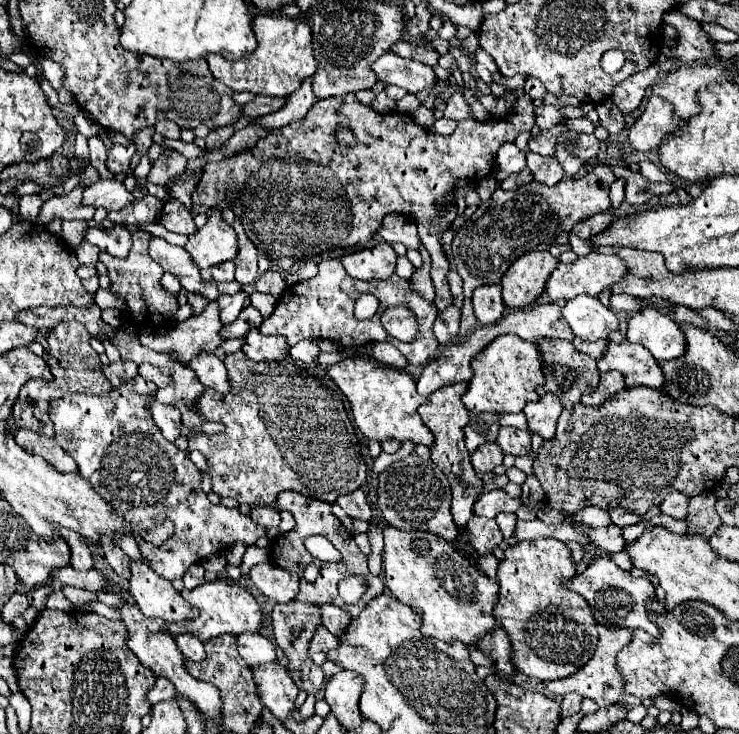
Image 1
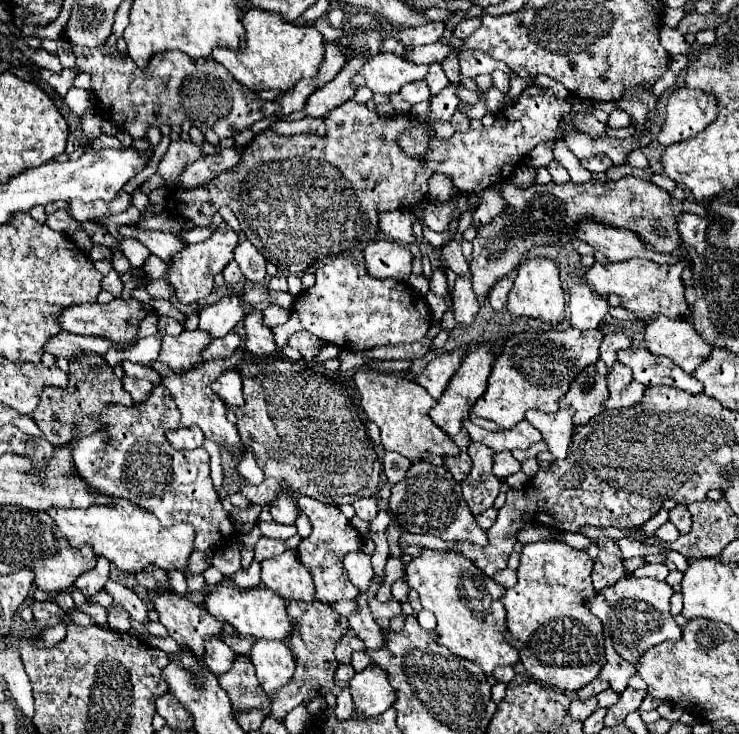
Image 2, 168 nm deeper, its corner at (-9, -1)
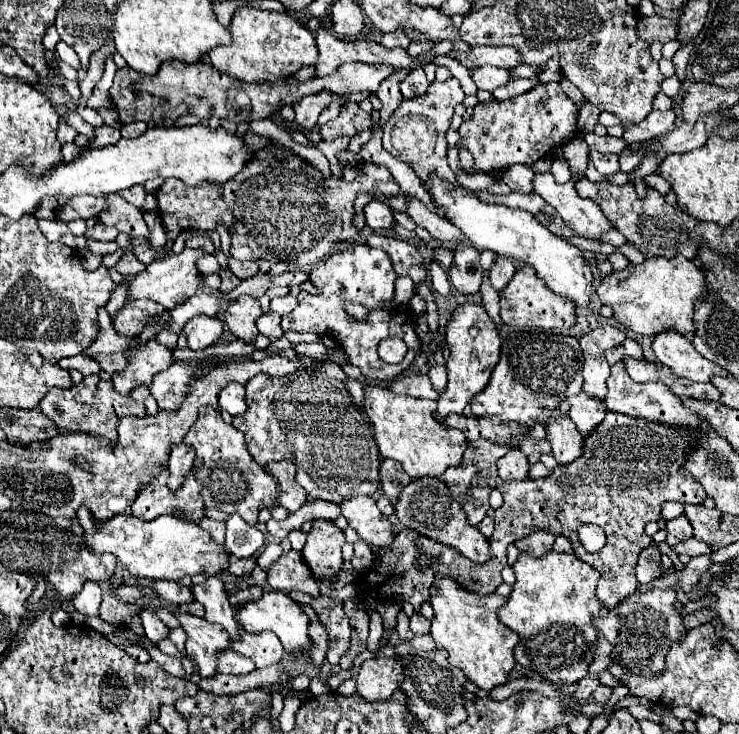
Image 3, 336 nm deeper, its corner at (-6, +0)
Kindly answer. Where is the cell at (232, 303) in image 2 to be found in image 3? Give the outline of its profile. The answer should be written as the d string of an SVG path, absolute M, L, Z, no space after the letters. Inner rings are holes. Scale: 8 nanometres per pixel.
M199 315L189 319L189 323L183 327L183 333L187 335L189 349L199 351L213 345L213 341L219 339L219 335L223 333L223 323L217 317Z

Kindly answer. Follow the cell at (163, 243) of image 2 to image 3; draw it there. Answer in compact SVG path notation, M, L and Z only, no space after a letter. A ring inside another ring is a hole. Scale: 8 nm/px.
M107 195L105 201L109 207L99 213L103 225L113 225L131 237L149 237L149 229L137 207L129 205L121 195Z

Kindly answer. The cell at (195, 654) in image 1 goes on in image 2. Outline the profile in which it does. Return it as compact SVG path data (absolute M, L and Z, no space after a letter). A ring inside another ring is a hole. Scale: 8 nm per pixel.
M208 638L206 640L202 660L210 668L210 672L214 672L216 676L224 674L232 666L234 658L236 658L236 654L232 652L232 648L222 638Z

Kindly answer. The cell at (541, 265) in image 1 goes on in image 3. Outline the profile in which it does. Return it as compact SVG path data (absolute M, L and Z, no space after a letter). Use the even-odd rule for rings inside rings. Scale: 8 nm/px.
M533 267L517 269L509 285L501 291L499 307L501 307L501 321L505 325L539 327L539 329L569 329L571 325L575 325L575 303L569 297L545 289L545 283L541 283L541 279L533 275Z

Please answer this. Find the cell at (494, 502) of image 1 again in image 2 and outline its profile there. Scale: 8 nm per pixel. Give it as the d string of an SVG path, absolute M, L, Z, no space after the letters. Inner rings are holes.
M488 508L486 512L482 512L482 514L478 514L476 516L476 522L478 522L478 526L480 528L484 528L484 530L488 530L492 524L494 524L494 520L496 520L496 514L498 514L498 508Z

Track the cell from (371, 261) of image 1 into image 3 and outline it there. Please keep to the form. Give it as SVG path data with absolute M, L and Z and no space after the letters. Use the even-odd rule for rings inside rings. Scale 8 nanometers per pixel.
M373 235L371 243L379 245L381 249L385 249L391 255L391 263L393 263L397 275L411 277L415 285L419 285L419 283L423 283L427 279L427 269L423 265L423 257L417 251L417 247L411 245L409 241L383 237L383 235Z

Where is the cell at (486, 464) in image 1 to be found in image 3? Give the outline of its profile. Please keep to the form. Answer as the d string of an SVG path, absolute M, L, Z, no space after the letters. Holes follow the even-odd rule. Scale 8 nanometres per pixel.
M519 449L509 451L499 459L499 477L503 481L525 481L529 477L529 461Z

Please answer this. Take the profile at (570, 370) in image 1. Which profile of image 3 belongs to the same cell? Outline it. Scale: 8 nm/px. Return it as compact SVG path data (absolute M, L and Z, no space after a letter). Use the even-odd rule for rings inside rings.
M579 393L579 395L573 395L569 399L569 417L571 421L577 425L577 431L583 435L583 437L589 437L591 431L605 419L605 405L601 405L601 399L593 399L585 393Z

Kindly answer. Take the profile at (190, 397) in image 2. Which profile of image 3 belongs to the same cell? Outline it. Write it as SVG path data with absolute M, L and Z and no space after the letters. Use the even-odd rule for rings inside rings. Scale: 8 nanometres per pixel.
M203 407L197 421L183 437L183 443L195 449L193 465L201 467L201 471L195 473L195 479L201 483L201 497L205 507L219 509L227 515L237 513L247 521L247 525L255 527L259 511L265 507L271 509L279 491L275 479L265 471L265 467L251 459L241 431L237 431L233 425L227 425L211 407Z

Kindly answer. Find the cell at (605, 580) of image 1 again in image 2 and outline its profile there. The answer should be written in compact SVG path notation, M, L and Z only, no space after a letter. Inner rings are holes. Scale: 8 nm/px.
M624 576L616 584L604 588L602 592L596 592L594 598L588 600L590 610L602 620L604 634L612 638L616 644L616 652L628 662L636 662L640 654L644 654L648 648L662 644L664 640L678 640L680 626L674 622L670 614L670 598L674 590L666 582L658 582L652 578L636 578L636 576Z

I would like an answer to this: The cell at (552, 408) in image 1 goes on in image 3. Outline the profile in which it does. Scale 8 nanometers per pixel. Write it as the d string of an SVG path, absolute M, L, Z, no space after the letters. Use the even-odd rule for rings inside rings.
M561 417L547 425L547 439L559 465L567 465L583 455L583 437L569 417Z

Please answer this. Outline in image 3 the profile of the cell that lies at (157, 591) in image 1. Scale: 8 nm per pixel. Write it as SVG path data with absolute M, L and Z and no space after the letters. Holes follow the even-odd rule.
M179 613L175 617L187 631L187 655L197 663L199 675L213 677L217 673L217 655L227 651L231 645L227 631L221 625L207 623L189 613Z

